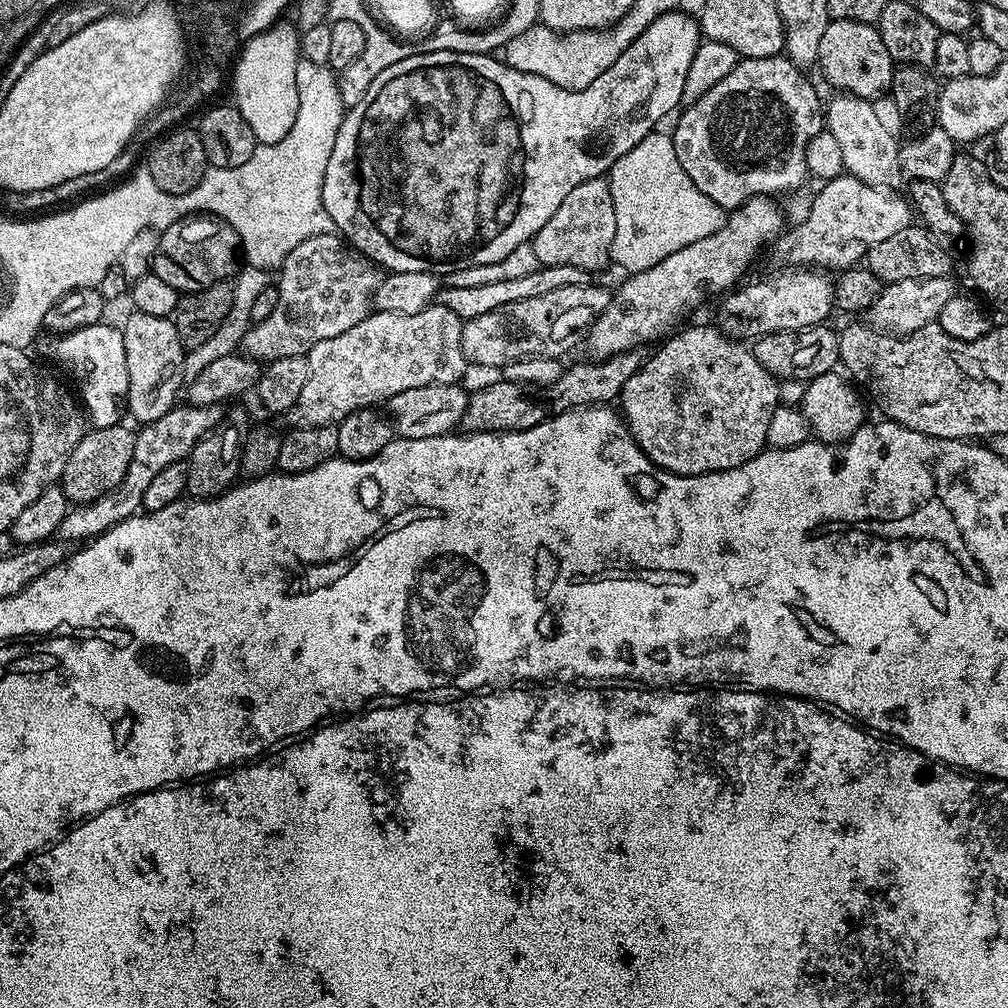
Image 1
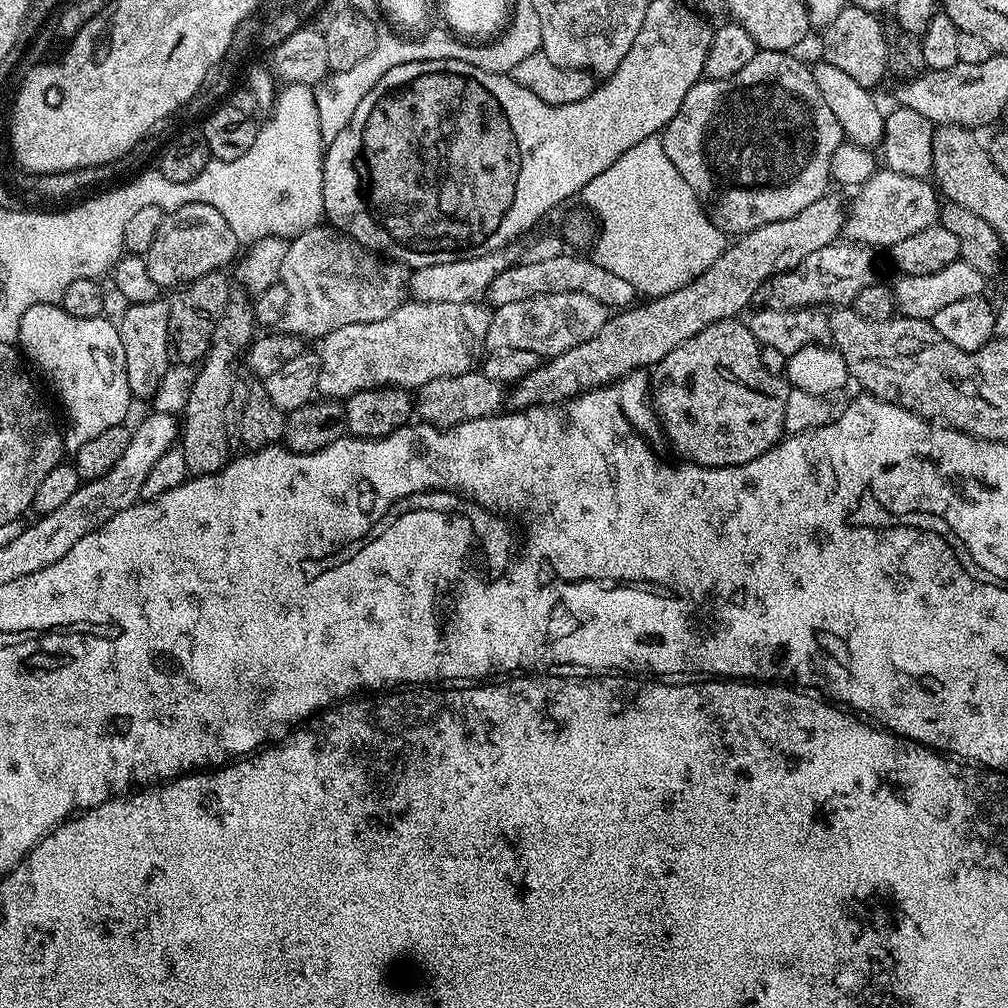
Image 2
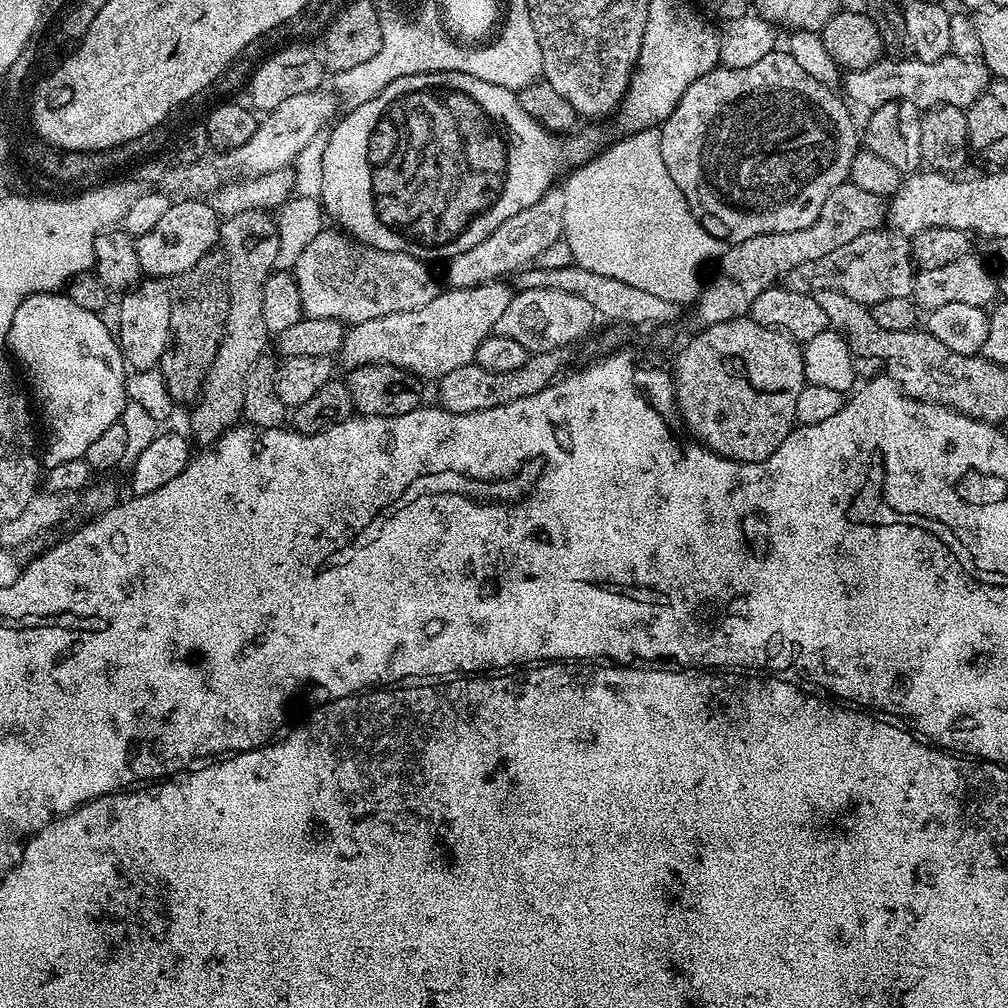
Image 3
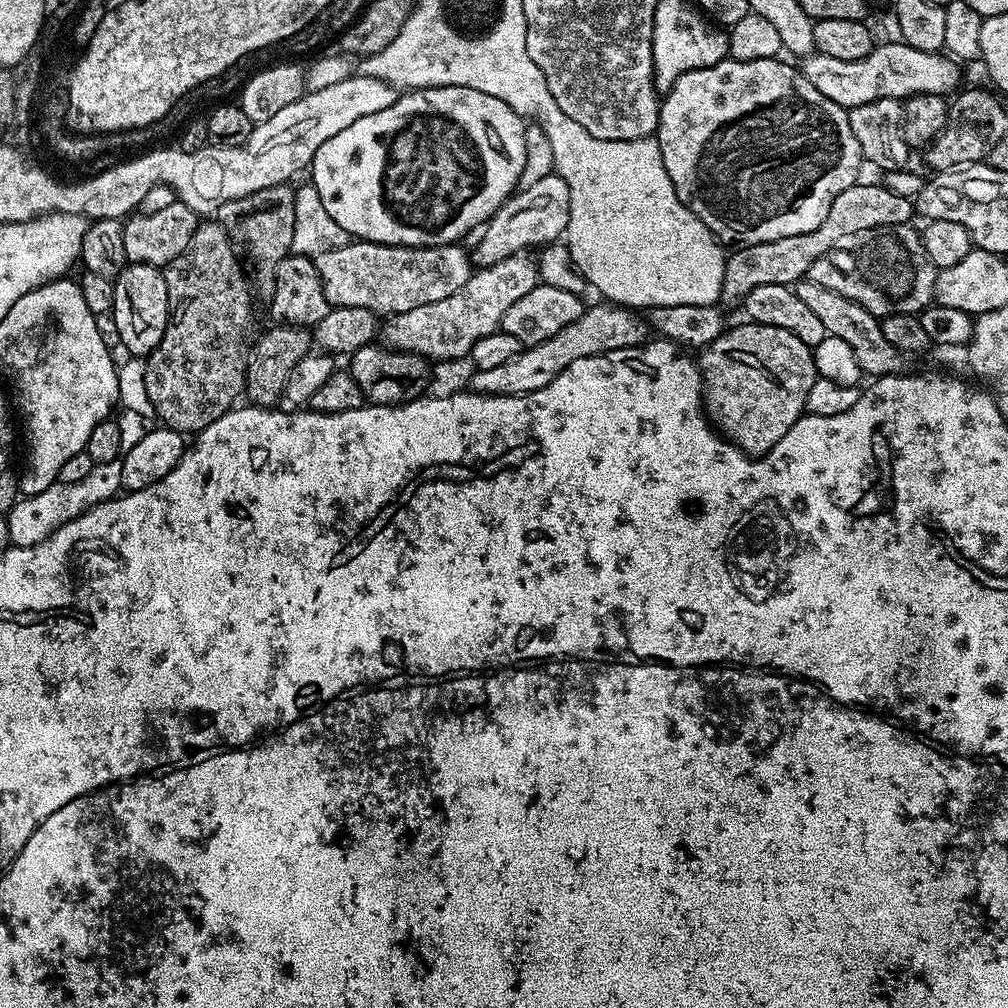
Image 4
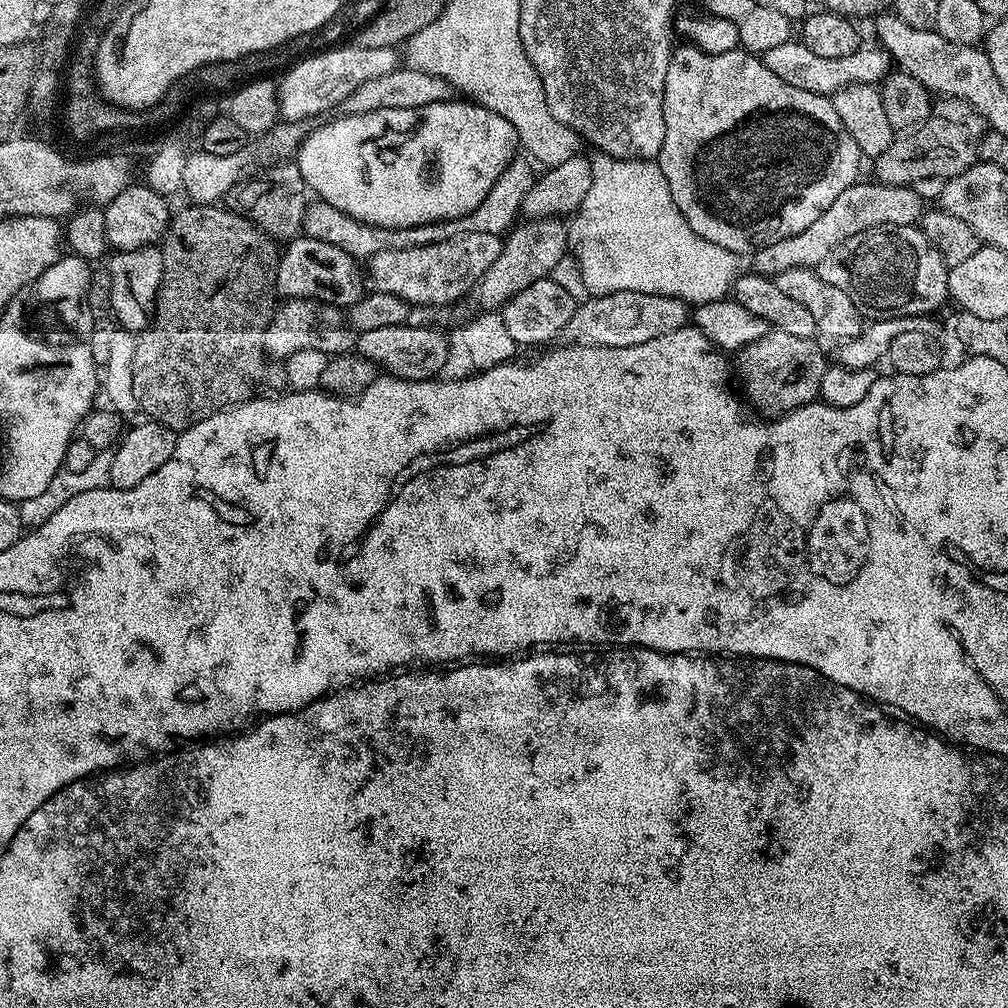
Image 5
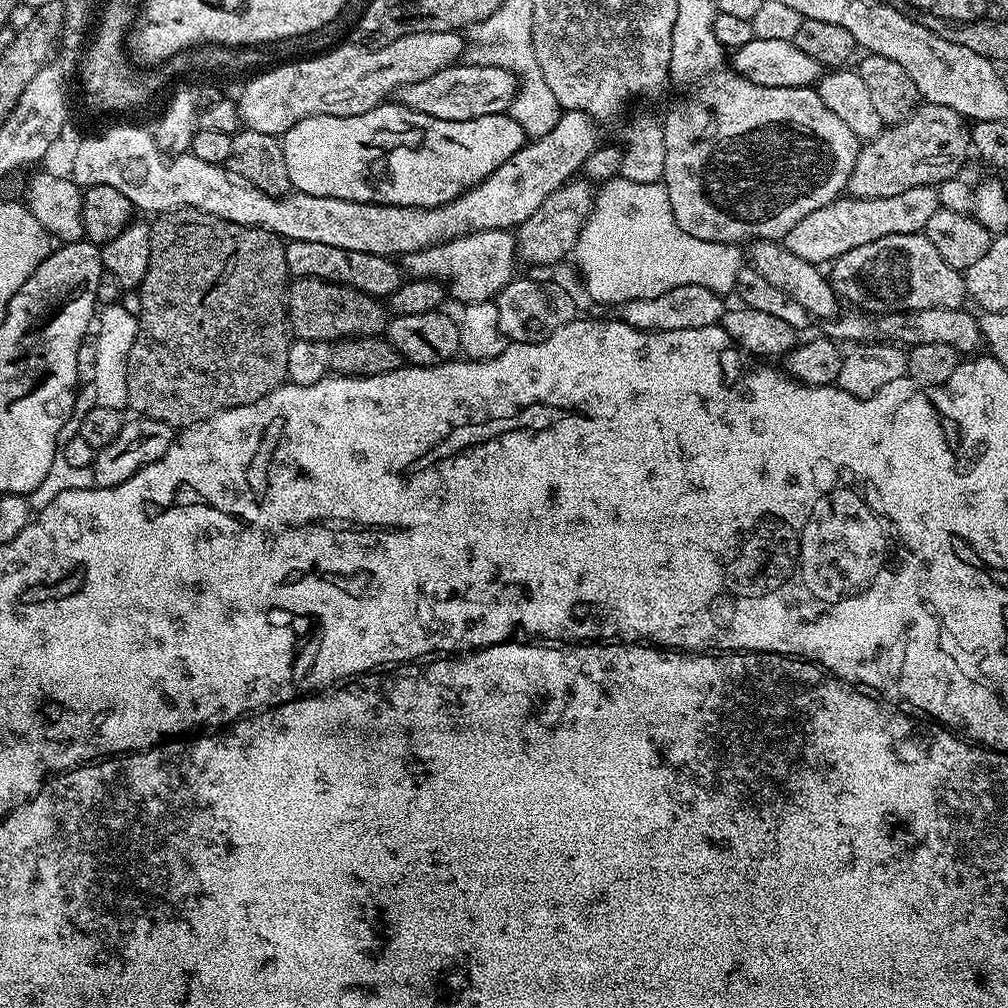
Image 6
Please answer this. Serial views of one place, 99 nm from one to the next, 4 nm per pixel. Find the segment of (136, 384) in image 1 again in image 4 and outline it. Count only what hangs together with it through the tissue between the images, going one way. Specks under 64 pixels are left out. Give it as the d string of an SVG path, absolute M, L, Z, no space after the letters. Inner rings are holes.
M129 263L112 280L114 306L110 321L120 335L120 344L132 358L146 358L160 345L168 325L168 291L163 271L153 264Z

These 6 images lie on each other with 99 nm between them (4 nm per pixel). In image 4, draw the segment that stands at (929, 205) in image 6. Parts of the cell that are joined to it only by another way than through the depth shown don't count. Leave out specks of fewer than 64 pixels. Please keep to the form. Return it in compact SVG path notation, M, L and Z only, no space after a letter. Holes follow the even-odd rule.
M857 182L851 184L846 190L842 190L842 194L838 194L838 198L834 198L834 206L830 206L830 214L826 218L826 222L822 222L822 226L818 226L818 230L810 230L810 234L798 234L790 238L778 238L774 242L762 242L761 244L745 244L737 247L736 252L727 257L724 262L724 277L722 278L722 290L720 291L720 300L723 303L739 305L750 294L750 290L755 290L758 286L774 286L775 284L795 285L797 282L805 279L810 270L810 266L814 266L814 262L818 262L818 258L828 255L833 248L843 245L847 236L856 236L859 232L863 234L871 234L883 227L889 228L895 224L907 224L914 216L914 204L909 197L902 194L894 194L894 190L885 188L883 183L864 184L865 182Z

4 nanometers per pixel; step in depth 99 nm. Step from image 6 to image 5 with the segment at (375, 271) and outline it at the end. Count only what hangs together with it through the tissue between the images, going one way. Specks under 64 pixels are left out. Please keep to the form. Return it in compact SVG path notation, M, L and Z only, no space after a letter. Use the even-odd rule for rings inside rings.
M301 234L283 245L276 271L276 295L284 300L323 300L351 306L366 295L366 276L358 260L345 250Z

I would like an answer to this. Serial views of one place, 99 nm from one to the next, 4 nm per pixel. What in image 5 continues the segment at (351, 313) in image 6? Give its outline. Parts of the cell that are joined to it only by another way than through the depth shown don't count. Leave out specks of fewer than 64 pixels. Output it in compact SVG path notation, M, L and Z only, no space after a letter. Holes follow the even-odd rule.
M284 300L273 314L270 326L266 326L264 350L269 357L277 356L280 362L287 360L290 354L298 354L298 350L307 348L348 354L355 349L357 335L347 315L335 303L323 300Z

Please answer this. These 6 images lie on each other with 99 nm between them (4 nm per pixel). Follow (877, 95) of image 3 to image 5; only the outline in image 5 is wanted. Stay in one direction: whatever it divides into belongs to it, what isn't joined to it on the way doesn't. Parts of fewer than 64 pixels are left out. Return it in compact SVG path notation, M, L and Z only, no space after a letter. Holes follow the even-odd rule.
M789 42L763 53L762 59L764 65L774 70L778 78L782 78L782 82L790 82L790 86L798 86L829 98L851 84L879 85L893 67L891 56L879 46L862 46L854 54L846 54L846 58L818 58L818 54L806 50L804 44Z

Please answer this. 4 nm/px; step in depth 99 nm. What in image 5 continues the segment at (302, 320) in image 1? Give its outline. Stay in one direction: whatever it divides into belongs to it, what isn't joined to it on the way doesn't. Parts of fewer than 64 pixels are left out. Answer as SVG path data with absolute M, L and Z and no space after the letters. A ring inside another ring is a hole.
M466 233L433 245L382 250L366 260L366 280L375 291L396 294L413 306L452 304L475 289L482 274L494 266L504 246L505 241L500 236Z

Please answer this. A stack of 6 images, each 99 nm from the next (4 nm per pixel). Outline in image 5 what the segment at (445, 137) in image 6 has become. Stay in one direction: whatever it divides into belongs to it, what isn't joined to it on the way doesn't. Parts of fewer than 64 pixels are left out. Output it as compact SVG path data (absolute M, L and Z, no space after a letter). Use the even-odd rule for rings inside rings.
M453 98L417 108L344 114L341 120L332 120L313 132L311 129L300 143L294 162L309 189L343 215L376 227L404 228L470 214L499 182L517 152L516 131L502 114L464 98Z

